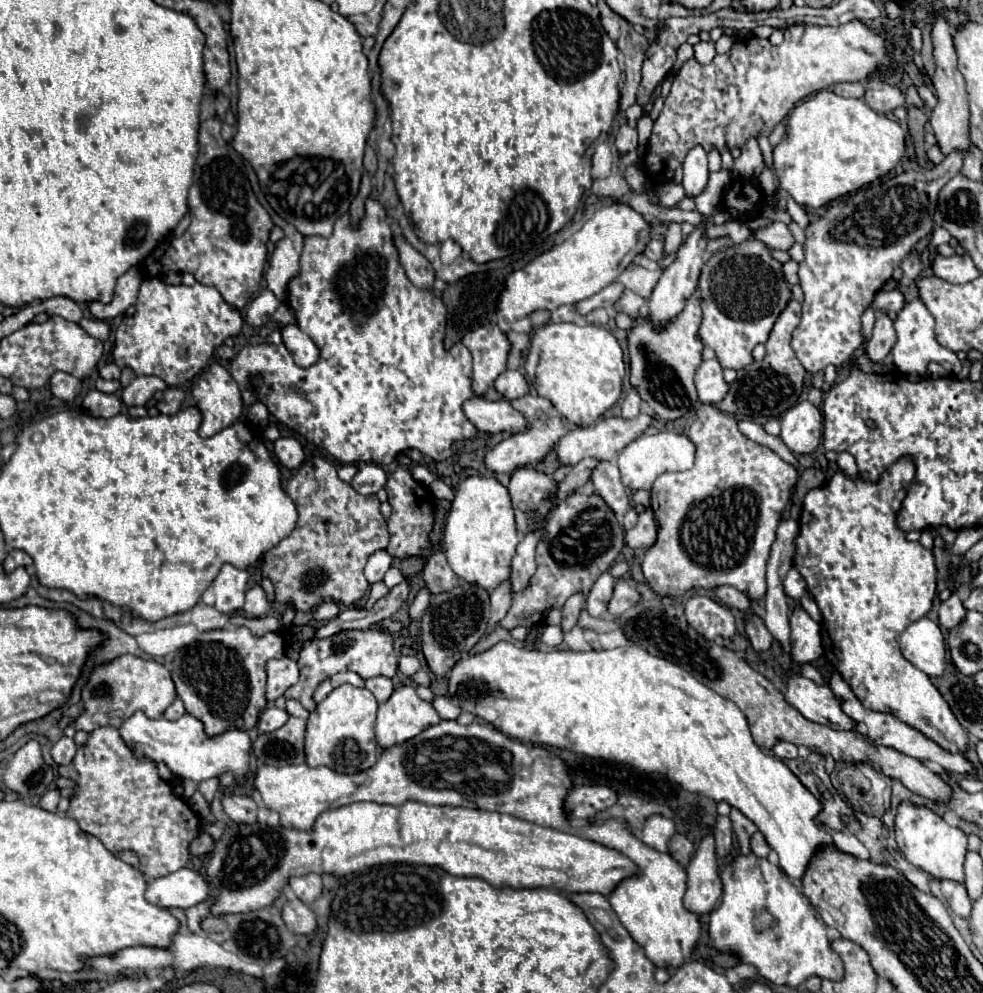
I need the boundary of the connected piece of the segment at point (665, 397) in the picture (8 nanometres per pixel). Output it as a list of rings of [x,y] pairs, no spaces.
[[[692,295],[678,315],[678,319],[656,333],[652,325],[644,319],[628,331],[628,351],[630,351],[630,383],[638,389],[640,397],[654,409],[662,421],[674,421],[686,417],[698,405],[694,375],[702,363],[702,341],[698,337],[702,321],[700,297]]]

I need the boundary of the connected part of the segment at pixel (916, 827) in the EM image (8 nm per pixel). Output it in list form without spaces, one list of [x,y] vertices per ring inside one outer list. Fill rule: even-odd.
[[[900,803],[896,815],[896,843],[908,863],[924,869],[936,879],[950,879],[956,883],[964,883],[964,857],[966,857],[966,835],[950,827],[942,817],[932,813],[926,807],[916,807],[910,803]]]

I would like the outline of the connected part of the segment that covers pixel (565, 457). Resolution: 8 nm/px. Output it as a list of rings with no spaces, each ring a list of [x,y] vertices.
[[[638,415],[636,419],[632,421],[626,421],[622,417],[608,417],[608,419],[602,419],[598,421],[596,425],[590,425],[590,427],[578,427],[578,429],[572,429],[570,433],[566,433],[554,453],[556,453],[556,459],[560,463],[560,467],[566,467],[566,465],[576,465],[580,459],[584,457],[596,457],[596,459],[616,459],[616,455],[630,443],[634,441],[640,433],[644,433],[644,429],[650,425],[650,417],[648,415]]]

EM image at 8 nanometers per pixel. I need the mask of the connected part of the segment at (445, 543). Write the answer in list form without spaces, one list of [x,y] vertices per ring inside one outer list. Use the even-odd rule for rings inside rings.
[[[468,477],[456,489],[442,533],[442,547],[452,571],[466,583],[492,591],[510,577],[510,561],[516,545],[518,533],[508,489],[494,477]]]

